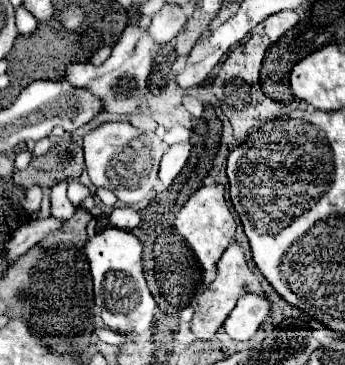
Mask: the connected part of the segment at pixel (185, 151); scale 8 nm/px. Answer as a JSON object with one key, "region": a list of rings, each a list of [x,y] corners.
{"region":[[[189,142],[173,144],[173,146],[165,152],[165,156],[163,156],[163,160],[161,160],[159,180],[171,184],[171,182],[177,178],[177,174],[183,170],[183,166],[185,166],[185,162],[187,162],[187,158],[189,158],[189,152],[191,152],[191,144],[189,144]]]}

